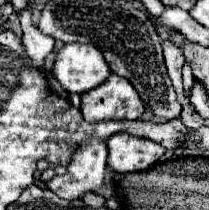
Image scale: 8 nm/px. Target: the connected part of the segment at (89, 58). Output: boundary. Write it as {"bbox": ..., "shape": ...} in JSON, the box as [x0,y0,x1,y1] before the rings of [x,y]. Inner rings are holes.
{"bbox":[53,43,111,93],"shape":[[[71,43],[57,53],[53,75],[67,93],[85,93],[103,83],[111,71],[97,47]]]}

